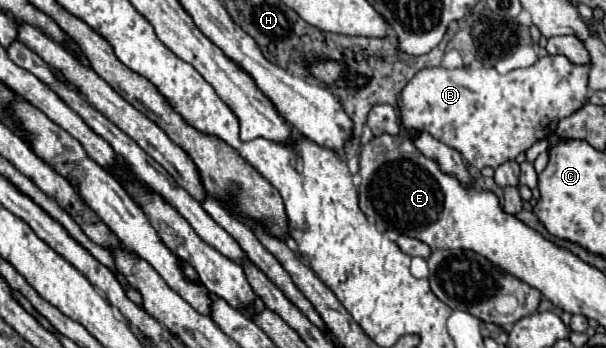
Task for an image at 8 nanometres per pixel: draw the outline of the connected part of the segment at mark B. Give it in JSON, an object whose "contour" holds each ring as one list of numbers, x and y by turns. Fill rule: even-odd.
{"contour":[[546,55,538,59,532,67,516,69,506,75,500,75,494,67,462,67,462,69,444,69,432,67,418,71,412,81,402,91,400,117,410,131,428,131,434,139,458,149,462,157,476,169,486,165,498,167,508,159,516,159,520,153,528,151,538,139,546,139,556,131,556,125,562,117,572,115,588,99,588,71,590,65,572,65,562,55]]}

